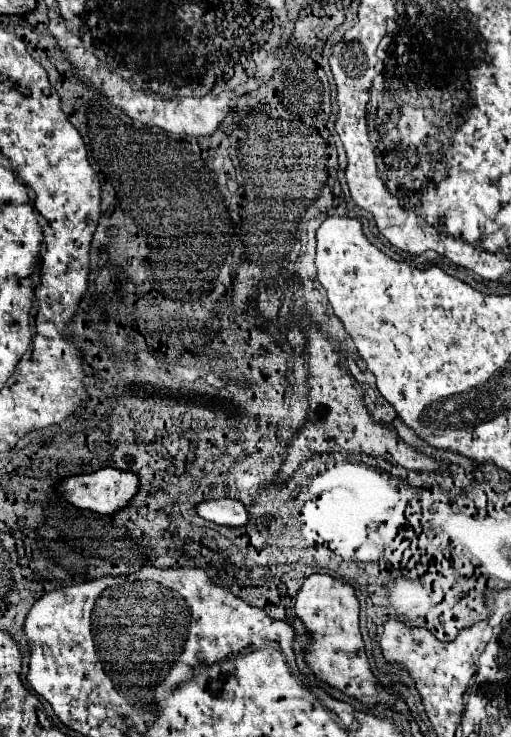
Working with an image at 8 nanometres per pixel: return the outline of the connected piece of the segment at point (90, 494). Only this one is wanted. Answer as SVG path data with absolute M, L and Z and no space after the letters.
M106 467L106 469L98 469L94 473L66 477L66 481L62 481L62 485L58 485L58 493L62 493L62 499L66 499L68 503L72 503L78 509L90 509L90 511L96 511L102 515L110 515L110 513L122 509L138 493L138 477L128 471Z

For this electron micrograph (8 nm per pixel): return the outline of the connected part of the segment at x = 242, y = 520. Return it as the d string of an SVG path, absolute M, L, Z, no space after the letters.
M208 499L196 505L196 513L216 525L242 527L248 521L248 511L240 501L234 499Z

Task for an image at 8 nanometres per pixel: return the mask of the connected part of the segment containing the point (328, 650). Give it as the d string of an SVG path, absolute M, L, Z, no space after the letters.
M310 575L298 591L294 609L306 631L312 635L312 645L304 647L304 661L314 677L344 695L362 701L366 707L374 707L376 702L387 702L387 698L393 698L394 695L385 687L382 692L374 675L368 675L370 666L358 627L360 605L348 583L342 583L330 575Z

